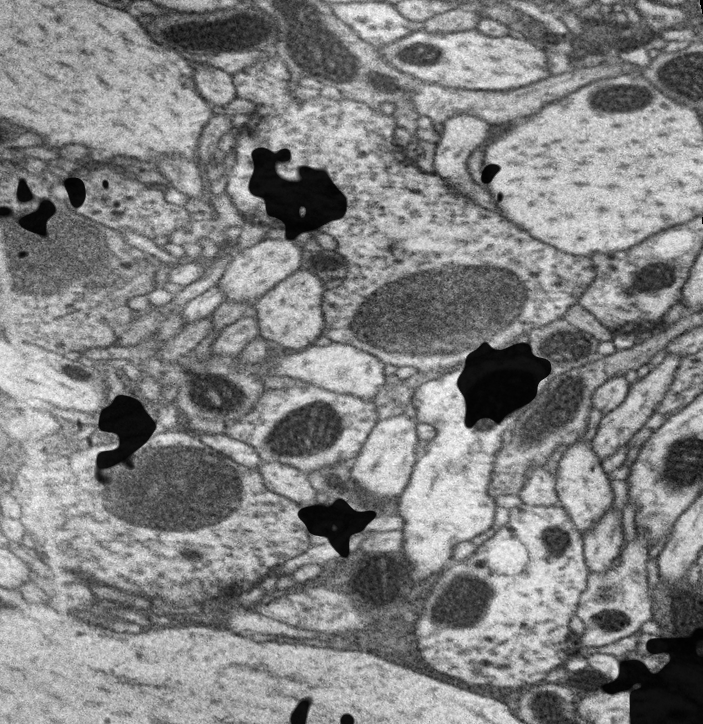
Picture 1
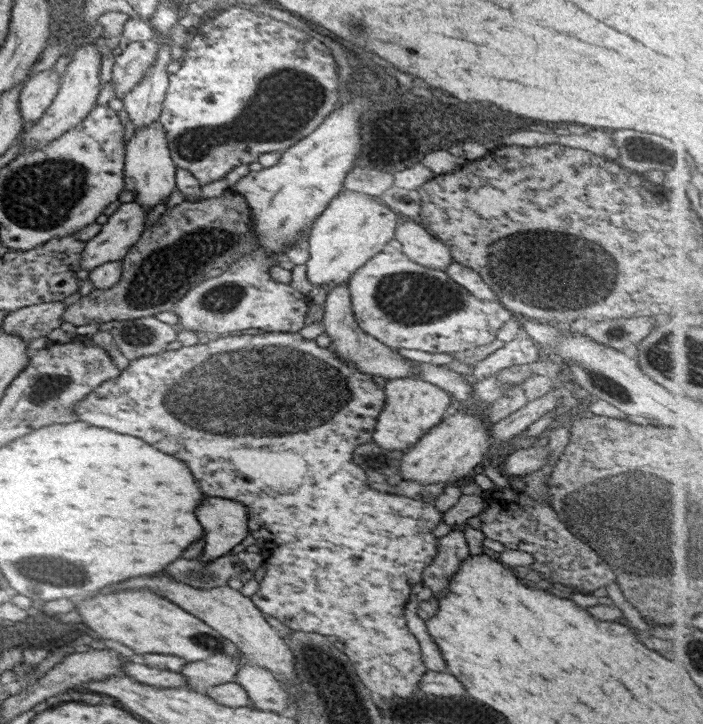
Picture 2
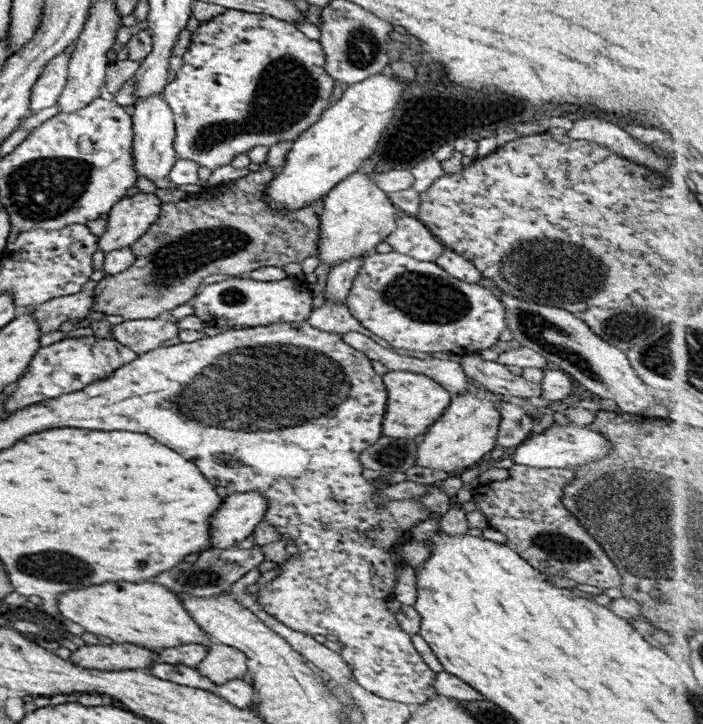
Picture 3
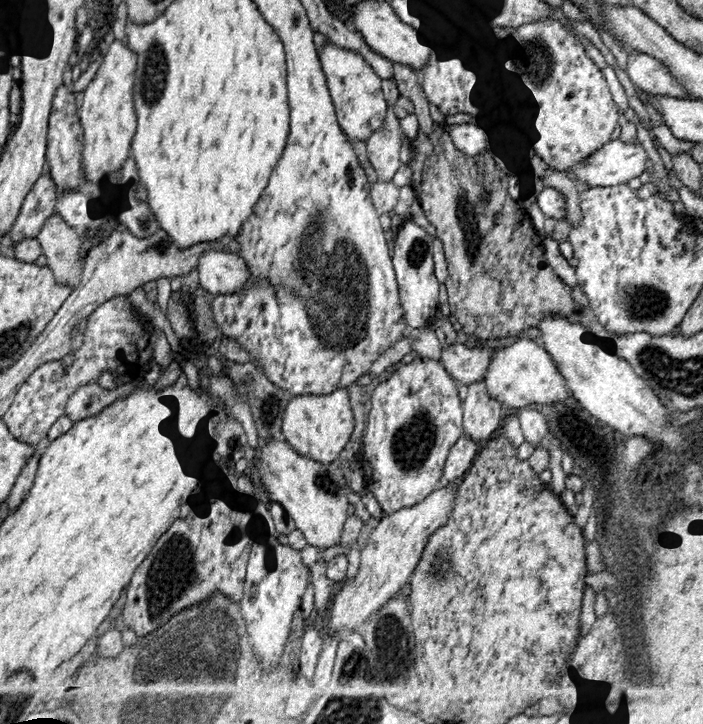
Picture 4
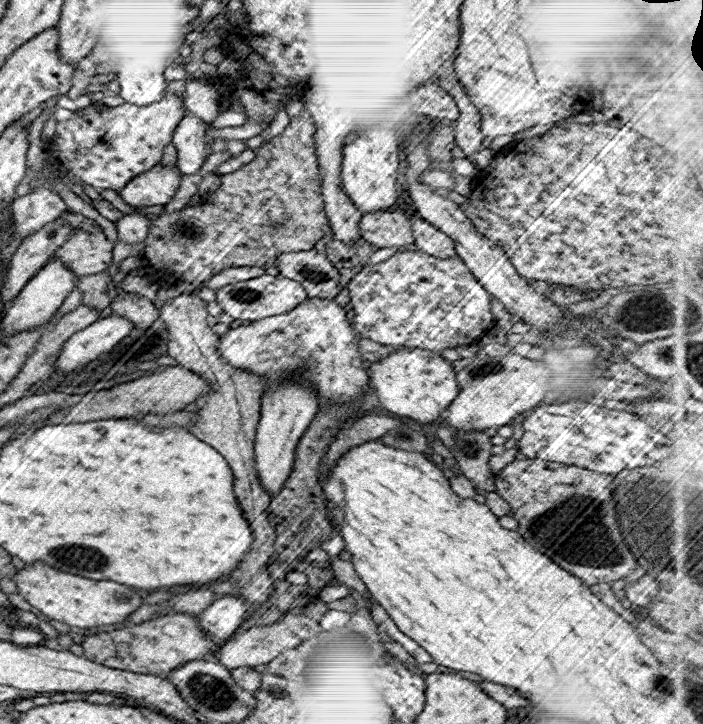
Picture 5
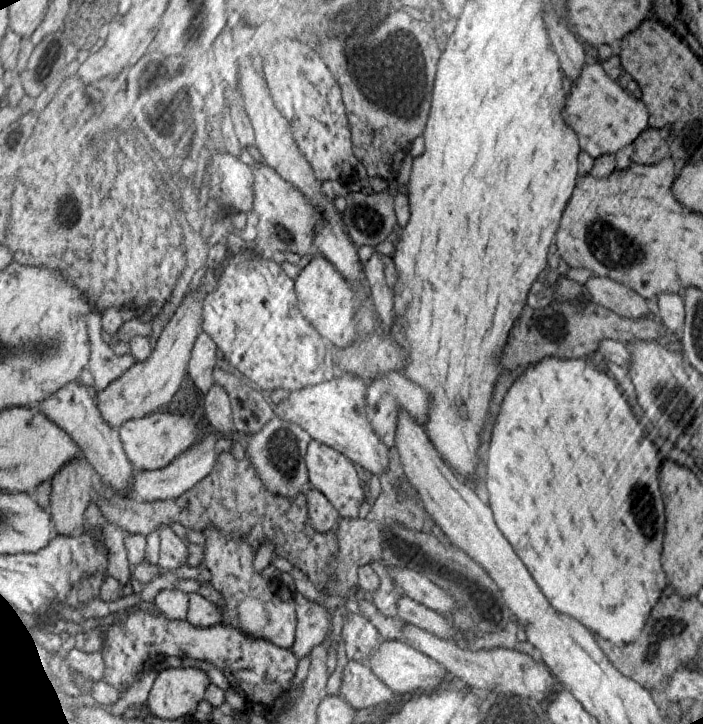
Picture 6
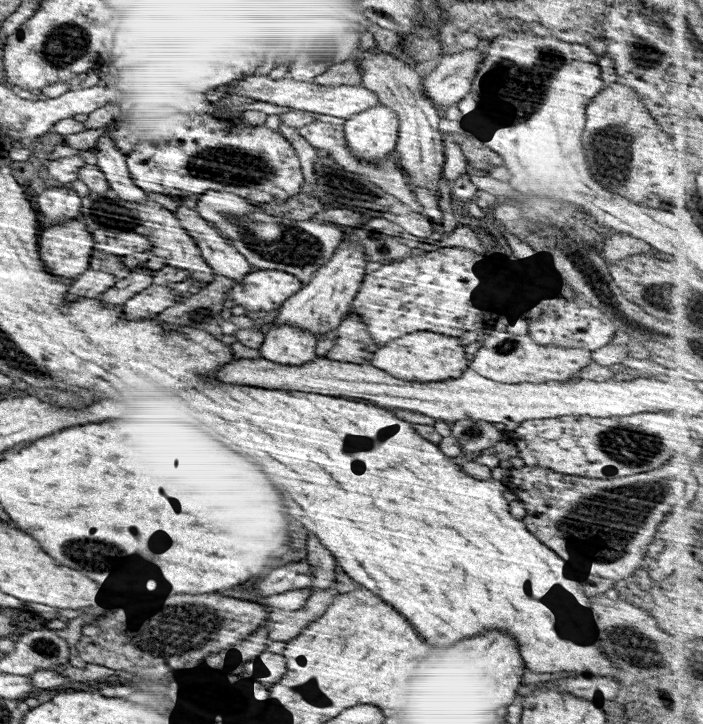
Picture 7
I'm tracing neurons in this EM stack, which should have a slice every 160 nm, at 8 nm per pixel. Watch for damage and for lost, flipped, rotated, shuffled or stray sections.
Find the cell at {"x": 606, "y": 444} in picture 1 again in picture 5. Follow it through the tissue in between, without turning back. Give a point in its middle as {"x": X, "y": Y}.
{"x": 157, "y": 187}

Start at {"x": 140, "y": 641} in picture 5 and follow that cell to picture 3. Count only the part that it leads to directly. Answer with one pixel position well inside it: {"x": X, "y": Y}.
{"x": 89, "y": 657}

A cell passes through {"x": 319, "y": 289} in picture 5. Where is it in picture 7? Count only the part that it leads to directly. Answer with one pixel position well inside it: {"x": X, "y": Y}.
{"x": 272, "y": 243}

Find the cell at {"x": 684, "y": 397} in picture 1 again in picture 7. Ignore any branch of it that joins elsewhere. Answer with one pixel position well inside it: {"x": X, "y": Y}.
{"x": 104, "y": 242}

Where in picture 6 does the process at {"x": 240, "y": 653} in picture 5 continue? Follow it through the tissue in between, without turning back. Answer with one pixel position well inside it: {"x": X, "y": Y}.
{"x": 612, "y": 294}

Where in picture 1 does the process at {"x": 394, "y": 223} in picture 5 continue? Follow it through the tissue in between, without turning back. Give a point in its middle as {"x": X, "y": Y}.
{"x": 292, "y": 482}

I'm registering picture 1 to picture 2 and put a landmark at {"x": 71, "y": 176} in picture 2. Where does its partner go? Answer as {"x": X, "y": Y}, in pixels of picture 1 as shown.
{"x": 661, "y": 495}

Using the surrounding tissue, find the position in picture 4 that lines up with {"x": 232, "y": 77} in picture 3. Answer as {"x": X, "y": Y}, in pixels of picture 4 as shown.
{"x": 637, "y": 245}

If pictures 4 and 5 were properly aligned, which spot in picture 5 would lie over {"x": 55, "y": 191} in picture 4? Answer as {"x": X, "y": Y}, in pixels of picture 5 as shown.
{"x": 183, "y": 660}

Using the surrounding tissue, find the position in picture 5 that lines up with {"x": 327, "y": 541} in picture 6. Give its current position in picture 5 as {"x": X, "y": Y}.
{"x": 203, "y": 259}

